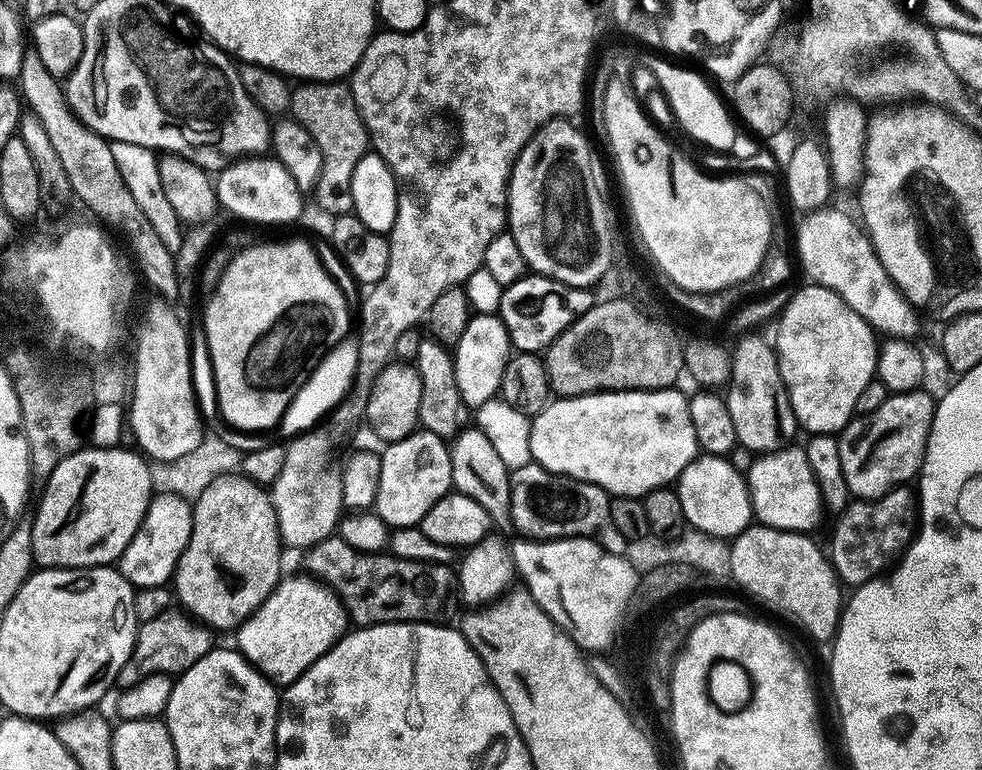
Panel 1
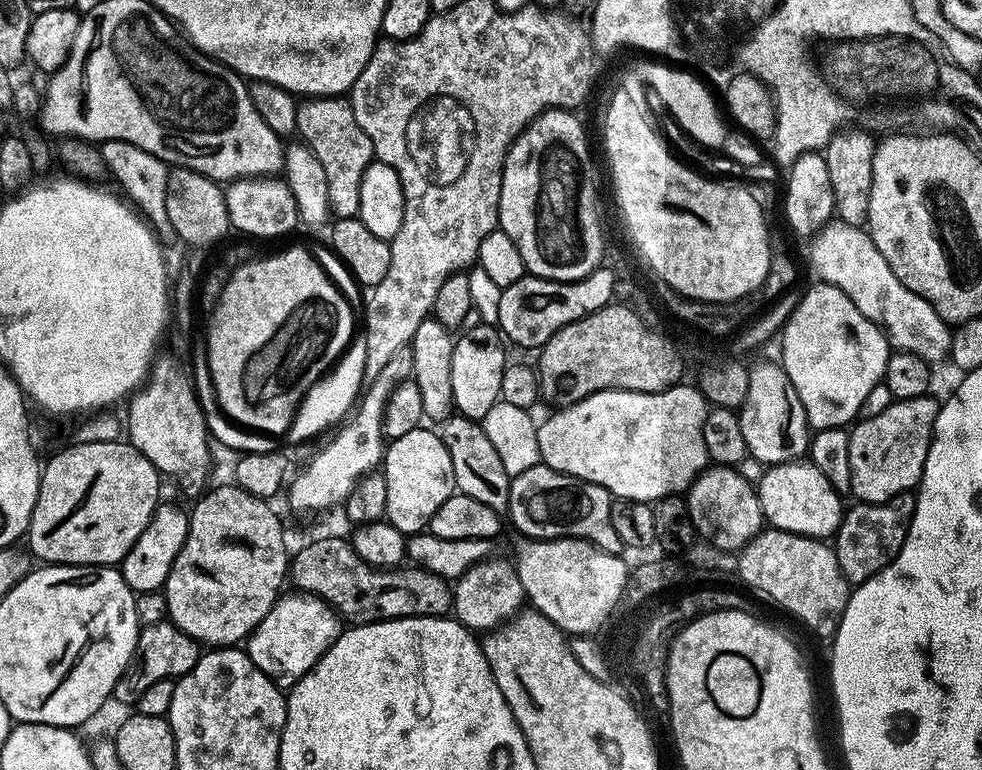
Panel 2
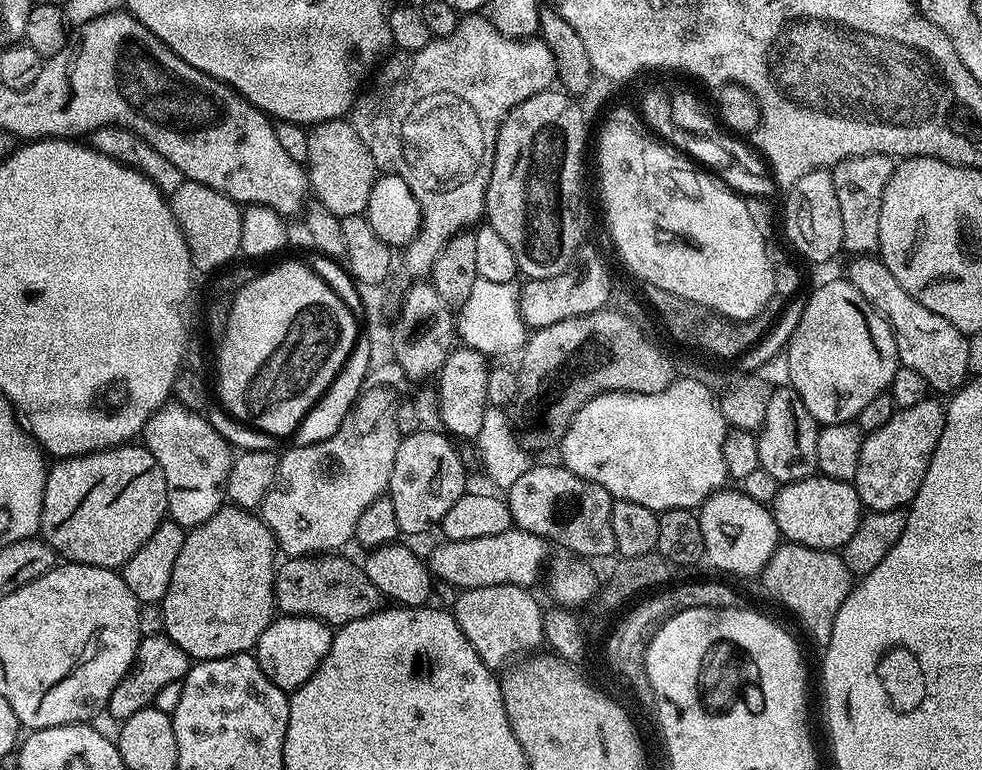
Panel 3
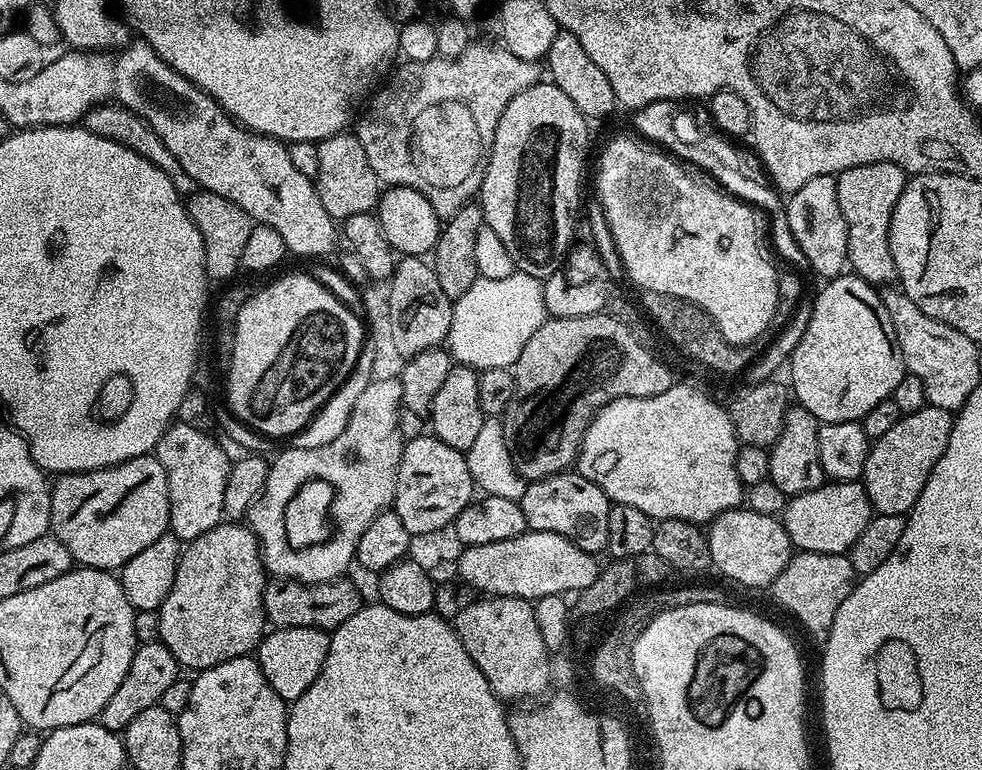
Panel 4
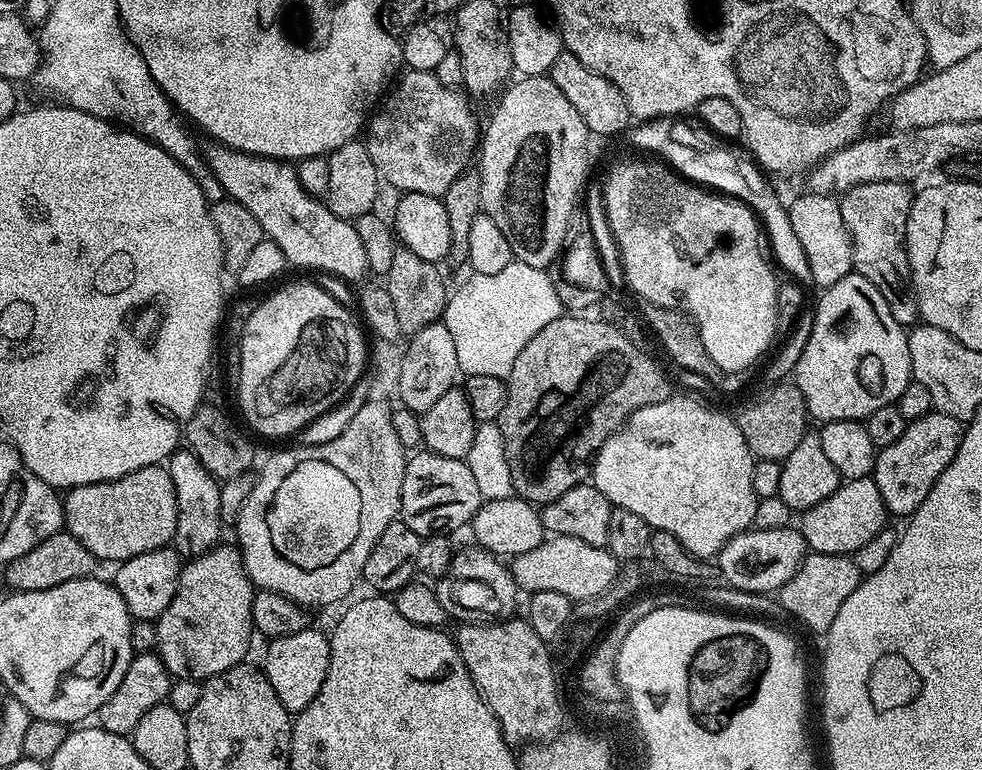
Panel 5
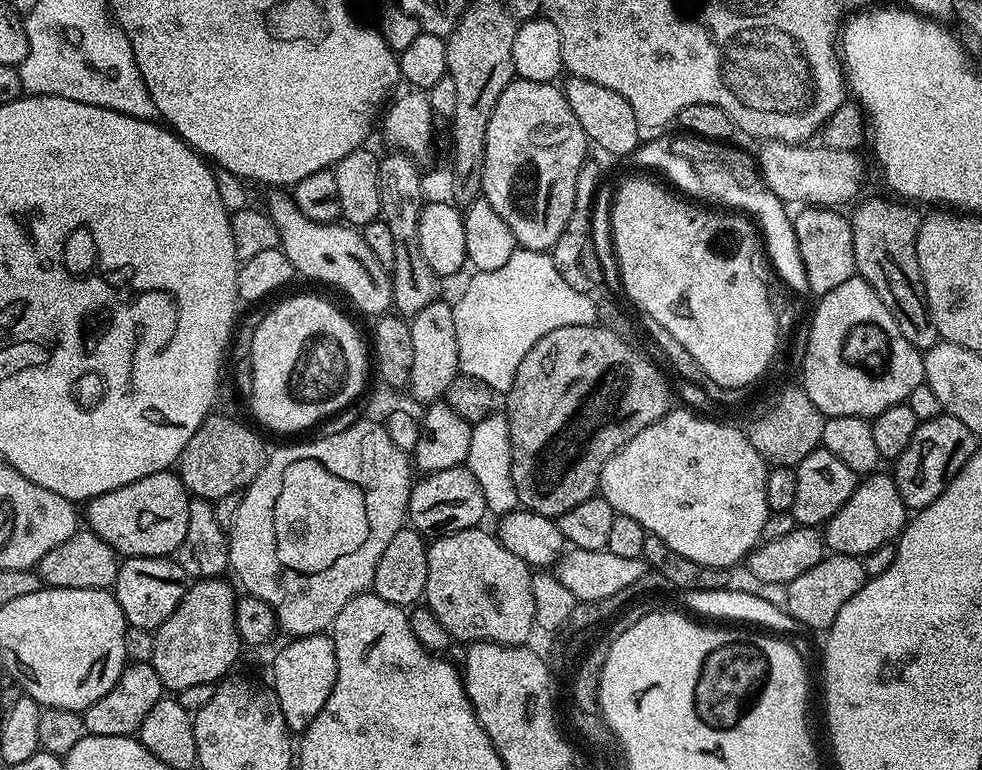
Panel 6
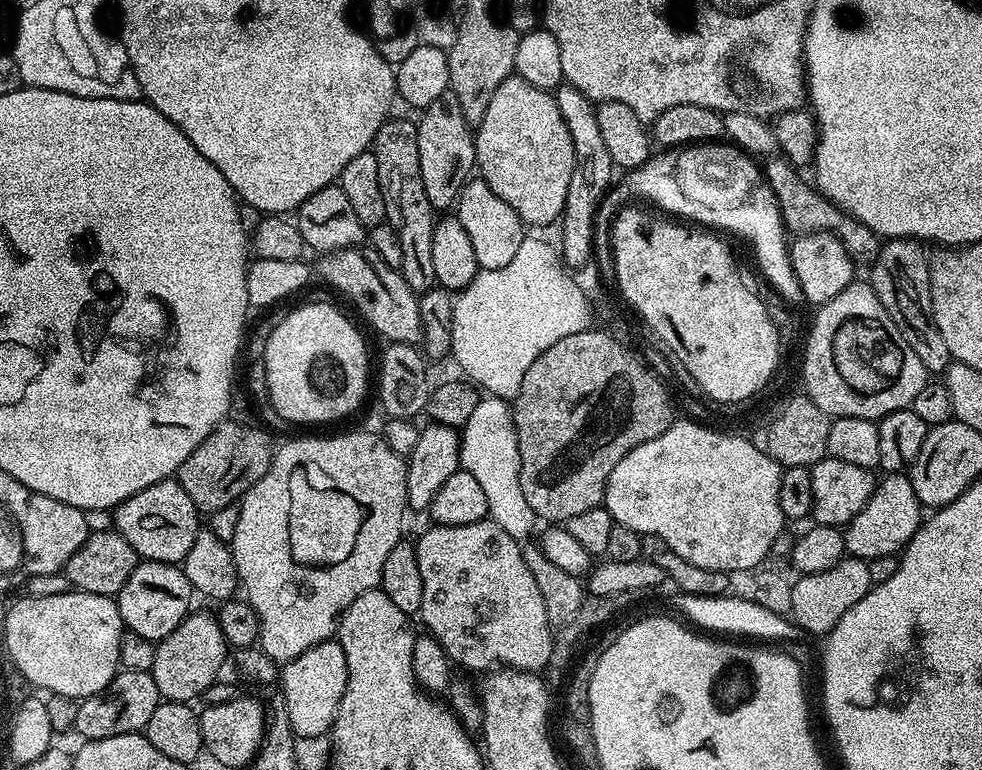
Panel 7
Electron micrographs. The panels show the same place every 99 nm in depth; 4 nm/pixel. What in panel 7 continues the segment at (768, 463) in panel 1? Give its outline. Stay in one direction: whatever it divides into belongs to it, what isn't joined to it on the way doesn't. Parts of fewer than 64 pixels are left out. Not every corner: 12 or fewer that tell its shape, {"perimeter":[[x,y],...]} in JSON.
{"perimeter":[[904,472],[887,473],[843,529],[845,553],[897,555],[922,506]]}

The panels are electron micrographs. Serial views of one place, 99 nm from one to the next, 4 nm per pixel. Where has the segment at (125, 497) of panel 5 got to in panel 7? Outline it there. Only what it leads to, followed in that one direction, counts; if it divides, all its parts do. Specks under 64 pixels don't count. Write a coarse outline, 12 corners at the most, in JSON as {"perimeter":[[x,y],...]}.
{"perimeter":[[179,480],[114,509],[137,557],[179,565],[202,514]]}

